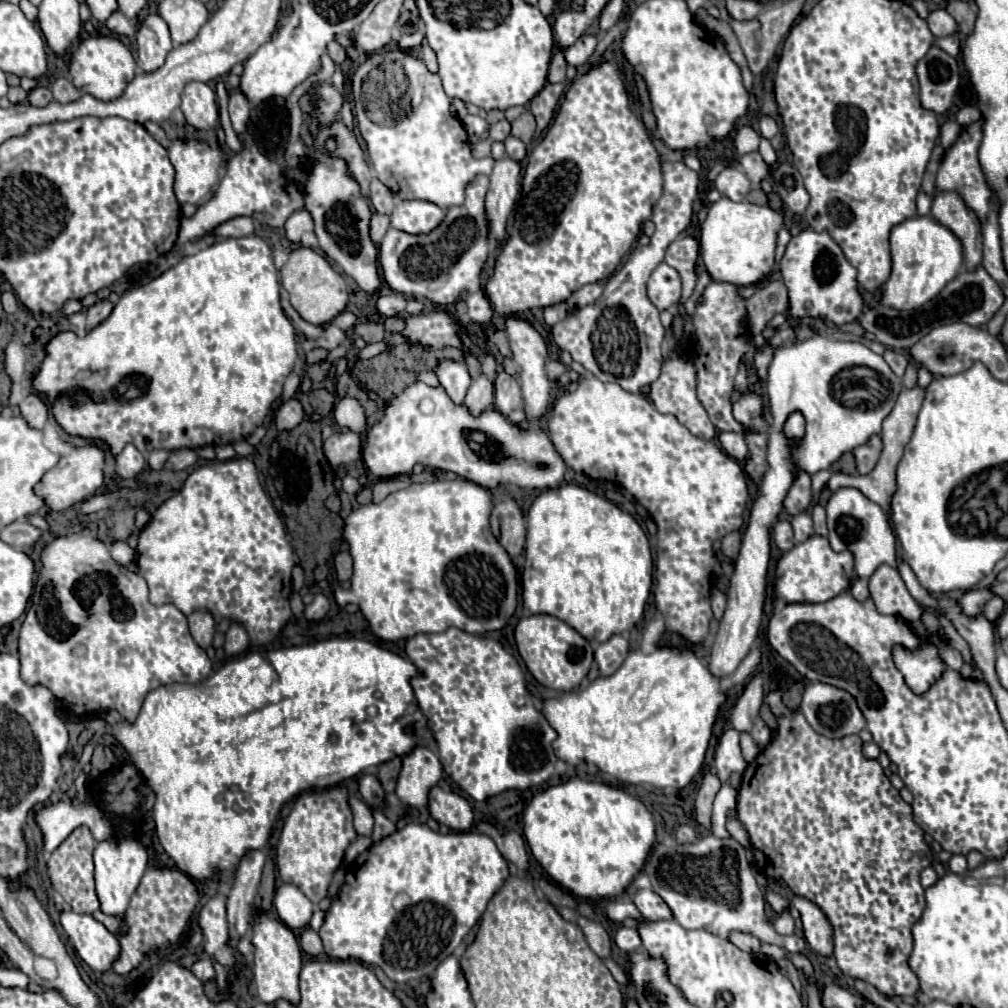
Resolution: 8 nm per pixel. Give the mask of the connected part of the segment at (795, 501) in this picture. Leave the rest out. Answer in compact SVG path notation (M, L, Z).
M802 473L802 477L798 477L798 481L794 483L794 489L790 489L790 493L786 495L786 513L794 515L794 513L802 513L810 507L810 477L806 477L806 473Z

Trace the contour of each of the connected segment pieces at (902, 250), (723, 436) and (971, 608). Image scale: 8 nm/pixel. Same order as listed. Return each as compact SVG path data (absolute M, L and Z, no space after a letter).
M910 217L896 225L890 233L892 247L892 273L884 285L882 305L892 309L916 309L934 299L962 267L960 239L934 217Z
M718 433L718 439L720 439L720 445L726 449L726 453L738 463L744 463L750 457L748 445L740 433Z
M976 589L976 591L968 591L962 599L958 599L958 601L962 601L962 609L966 609L966 613L982 613L982 607L984 607L984 603L988 601L992 597L992 593L990 591L986 591L986 589Z

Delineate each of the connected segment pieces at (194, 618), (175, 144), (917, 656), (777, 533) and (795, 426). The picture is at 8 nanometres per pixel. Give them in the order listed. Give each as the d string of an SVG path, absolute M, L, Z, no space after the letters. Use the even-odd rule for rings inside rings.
M196 609L188 615L188 625L194 641L206 649L214 637L214 615L208 609Z
M174 139L170 145L170 161L176 169L176 183L174 191L180 203L190 203L190 205L200 205L206 197L210 197L212 189L220 181L220 169L224 165L224 153L220 147L214 147L206 141L198 139Z
M924 643L922 649L910 653L902 647L894 649L894 659L900 671L906 675L906 683L914 693L924 693L946 669L934 645Z
M780 519L778 525L774 525L774 543L782 551L790 551L794 547L794 533L790 529L788 519Z
M792 413L786 421L786 435L788 437L802 437L804 433L804 417L800 413Z

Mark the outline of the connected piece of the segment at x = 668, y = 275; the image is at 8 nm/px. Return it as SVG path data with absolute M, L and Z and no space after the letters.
M660 263L648 279L648 297L662 311L678 303L682 291L680 275L666 263Z

